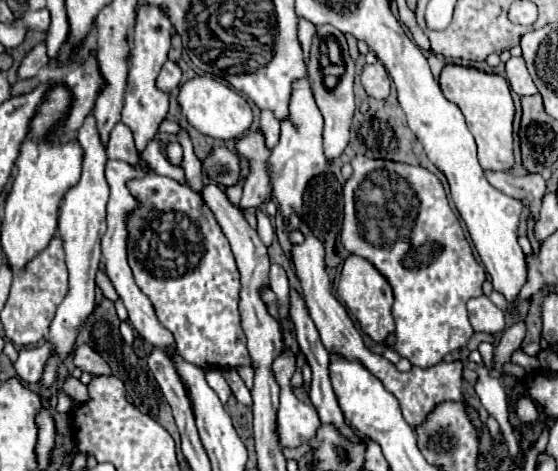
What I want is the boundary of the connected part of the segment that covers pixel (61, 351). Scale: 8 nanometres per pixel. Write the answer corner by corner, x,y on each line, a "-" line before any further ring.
88,114
88,118
84,120
84,126
78,130
76,138
84,150
82,176
80,176
78,184
66,192
64,206
62,206
60,218
58,218
58,234
64,240
66,266
70,272
70,292
64,298
64,302
58,306
56,316
50,324
48,338
54,342
56,352
46,364
40,386
54,386
56,384
56,366
72,352
82,322
94,310
96,272
98,272
98,264
102,260
100,238
106,230
106,202
108,202
108,184
104,178
104,164
108,158
104,152
104,142
100,142
100,134
96,134
96,118
92,118
92,114

